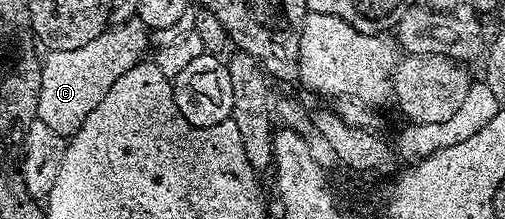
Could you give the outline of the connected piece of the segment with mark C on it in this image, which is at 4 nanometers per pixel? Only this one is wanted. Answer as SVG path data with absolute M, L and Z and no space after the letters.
M130 18L123 23L114 23L102 30L100 37L88 41L88 45L80 45L80 49L64 49L52 51L41 60L42 76L40 77L40 89L38 90L38 118L37 122L48 125L52 133L69 137L84 125L84 117L104 101L104 93L116 85L117 79L124 77L128 69L132 69L138 63L143 62L146 49L148 50L148 28L137 19Z

